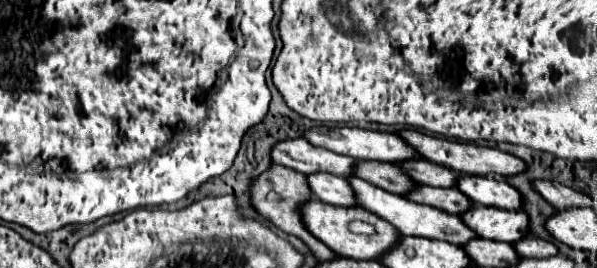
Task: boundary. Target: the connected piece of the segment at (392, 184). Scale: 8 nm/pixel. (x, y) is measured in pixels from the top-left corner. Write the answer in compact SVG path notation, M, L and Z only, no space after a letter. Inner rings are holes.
M360 161L356 165L356 175L380 189L386 189L396 195L404 195L412 189L412 181L408 175L400 171L398 165L388 165L384 161Z

